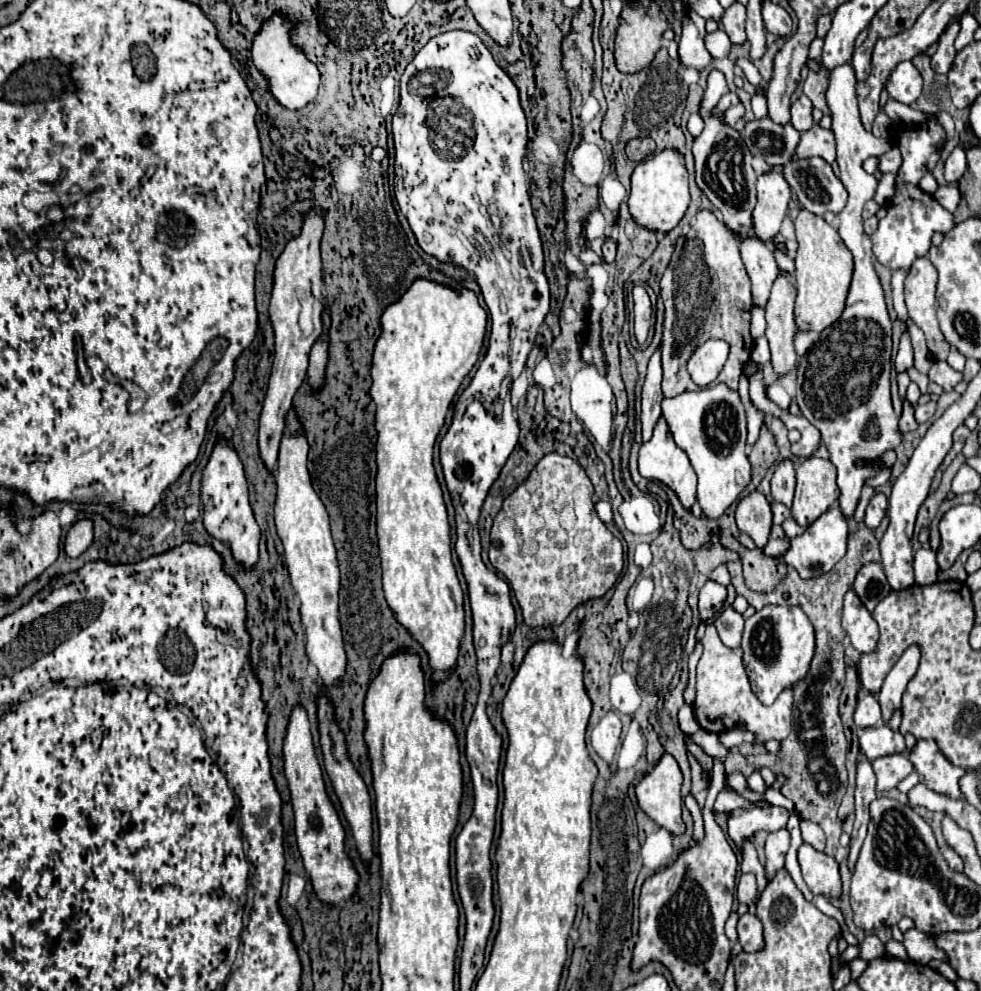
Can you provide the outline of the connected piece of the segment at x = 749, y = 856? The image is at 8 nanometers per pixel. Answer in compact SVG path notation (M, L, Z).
M743 841L741 851L743 851L741 853L741 871L743 873L755 873L755 877L757 877L757 899L759 899L759 895L763 893L763 889L767 885L765 869L757 859L757 851L755 851L755 845L751 841Z

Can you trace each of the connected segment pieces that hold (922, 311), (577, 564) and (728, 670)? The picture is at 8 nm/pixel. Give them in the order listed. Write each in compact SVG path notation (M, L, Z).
M919 257L905 279L905 303L911 321L925 333L933 357L945 361L949 355L949 343L945 341L935 315L935 285L937 269L927 257Z
M547 453L529 477L503 501L501 511L493 519L489 561L505 575L529 627L559 625L575 607L589 599L603 597L605 591L615 585L623 571L623 545L597 517L593 505L593 483L585 475L583 467L571 457Z
M707 625L705 637L703 637L703 655L697 663L697 679L695 679L695 701L693 711L697 717L697 723L711 733L723 733L727 729L735 729L739 725L745 727L745 731L755 735L753 745L763 745L769 739L783 741L789 735L791 729L791 709L793 709L793 689L787 687L781 691L781 695L775 699L771 707L763 705L757 695L751 691L751 683L747 677L747 671L743 667L743 649L731 649L721 643L715 625Z

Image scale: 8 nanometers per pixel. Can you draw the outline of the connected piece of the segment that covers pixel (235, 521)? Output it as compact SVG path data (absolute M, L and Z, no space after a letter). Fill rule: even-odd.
M217 443L201 479L201 501L205 515L205 529L211 537L229 545L233 559L245 569L251 569L259 559L261 531L249 505L249 489L243 473L243 465L235 453L223 443Z

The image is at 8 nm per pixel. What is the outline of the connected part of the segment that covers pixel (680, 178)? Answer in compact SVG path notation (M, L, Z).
M663 149L651 159L641 161L631 175L631 195L629 211L639 225L653 231L671 231L685 215L691 203L689 195L689 173L685 169L685 159L675 149Z

